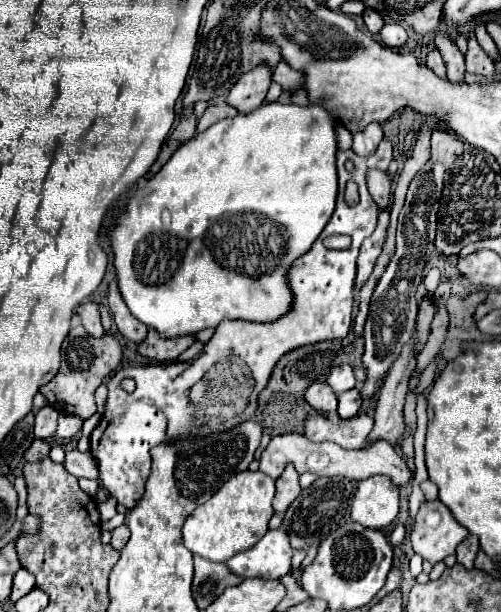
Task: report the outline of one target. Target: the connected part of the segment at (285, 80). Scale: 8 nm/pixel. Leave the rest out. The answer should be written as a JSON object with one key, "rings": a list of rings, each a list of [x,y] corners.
{"rings":[[[283,61],[277,65],[277,69],[275,69],[275,73],[273,73],[273,81],[277,81],[277,83],[283,87],[285,93],[289,93],[291,89],[303,85],[301,71],[293,71],[293,69],[289,69],[289,65],[285,65]]]}

